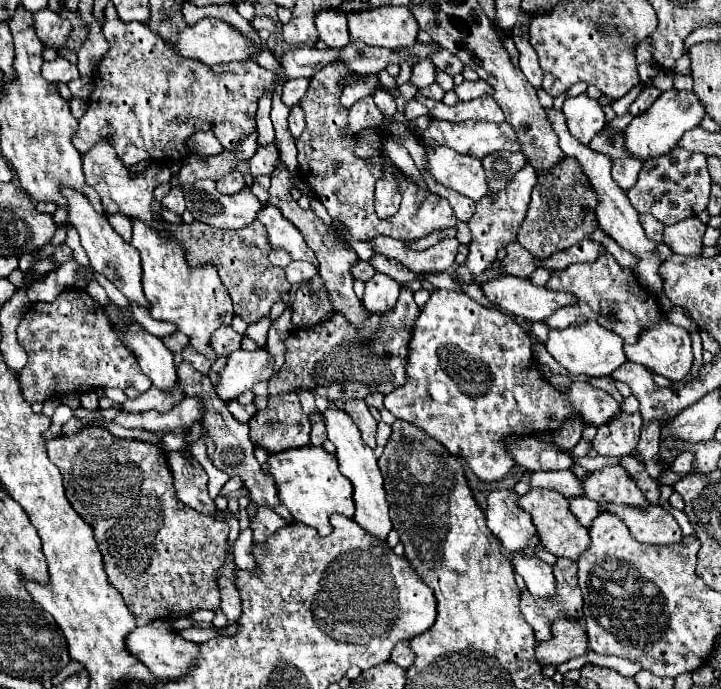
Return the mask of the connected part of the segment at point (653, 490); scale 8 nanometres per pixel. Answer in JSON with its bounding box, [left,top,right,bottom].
[634,471,660,505]

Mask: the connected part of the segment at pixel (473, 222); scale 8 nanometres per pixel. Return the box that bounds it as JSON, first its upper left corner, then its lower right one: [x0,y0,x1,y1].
[456,165,536,283]

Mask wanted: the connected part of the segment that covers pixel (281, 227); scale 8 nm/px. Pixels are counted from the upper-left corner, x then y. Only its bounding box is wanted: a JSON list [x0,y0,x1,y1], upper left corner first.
[256,203,318,265]

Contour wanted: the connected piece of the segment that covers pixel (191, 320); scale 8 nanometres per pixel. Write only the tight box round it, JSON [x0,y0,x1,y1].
[132,221,234,361]

